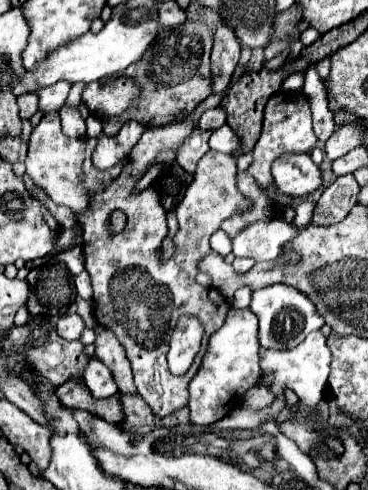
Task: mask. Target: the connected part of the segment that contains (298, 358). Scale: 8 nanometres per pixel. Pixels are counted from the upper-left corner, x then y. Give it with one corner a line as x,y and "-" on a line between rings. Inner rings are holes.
312,332
306,336
304,342
300,342
296,348
290,350
260,350
260,366
262,374
272,372
272,392
284,392
284,388
292,388
298,398
308,406
316,408
316,404
324,398
326,390
326,380
330,374
330,362
332,362
332,352
326,344
326,338
322,332

